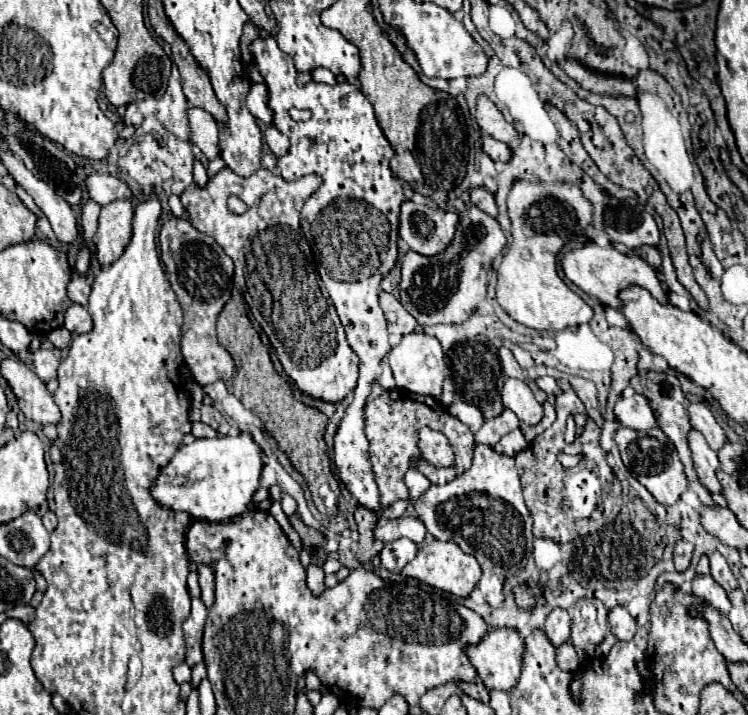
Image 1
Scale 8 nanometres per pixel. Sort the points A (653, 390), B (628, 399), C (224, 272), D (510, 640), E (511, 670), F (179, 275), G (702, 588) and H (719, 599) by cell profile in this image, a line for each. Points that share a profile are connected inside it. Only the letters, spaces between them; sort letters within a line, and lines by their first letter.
A
B
C F
D E
G H

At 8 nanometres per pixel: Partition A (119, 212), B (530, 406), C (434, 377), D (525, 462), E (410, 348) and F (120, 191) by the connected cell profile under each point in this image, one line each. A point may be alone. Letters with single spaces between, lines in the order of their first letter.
A
B
C E
D
F

